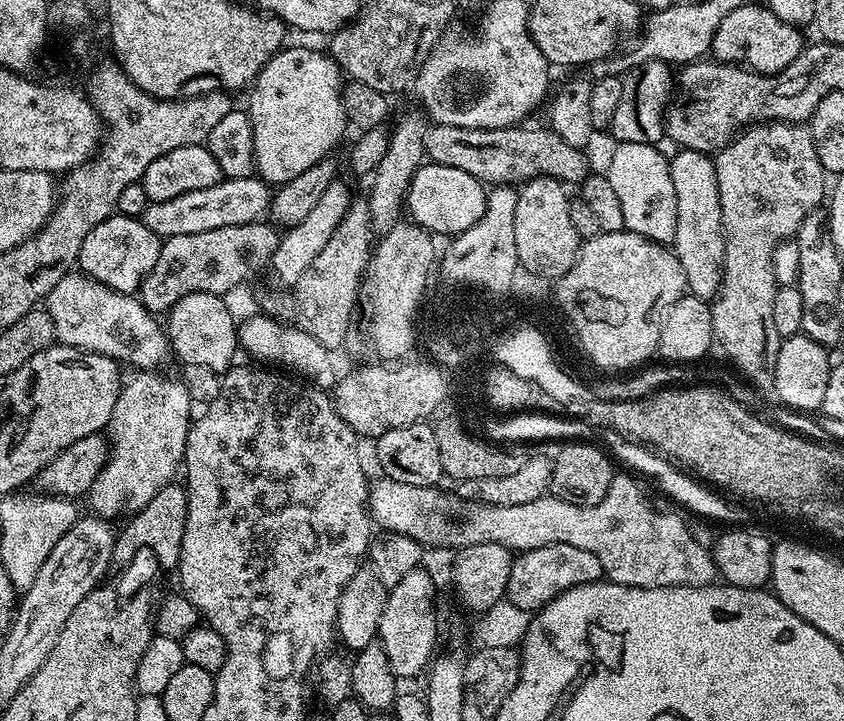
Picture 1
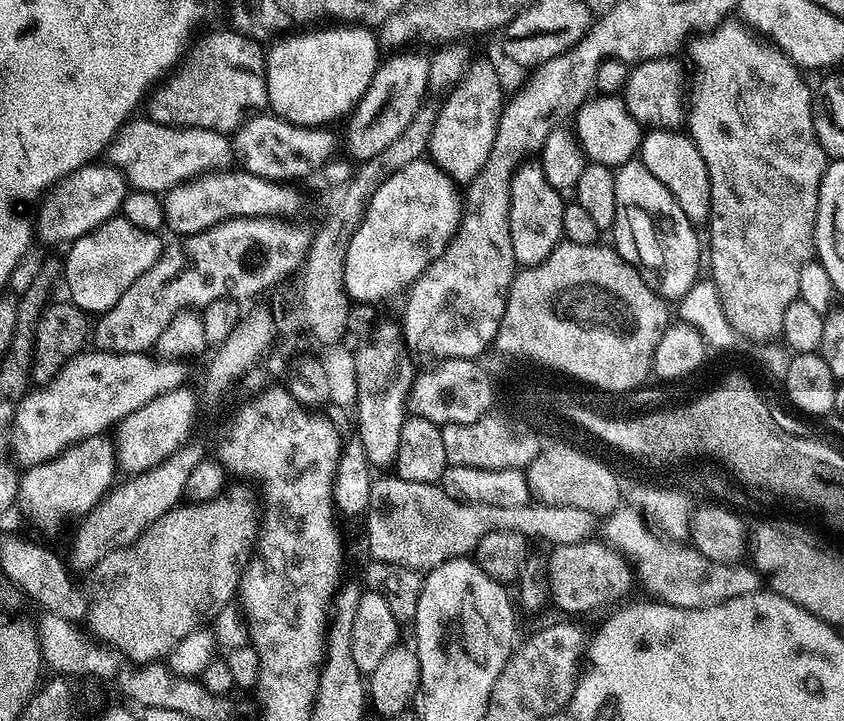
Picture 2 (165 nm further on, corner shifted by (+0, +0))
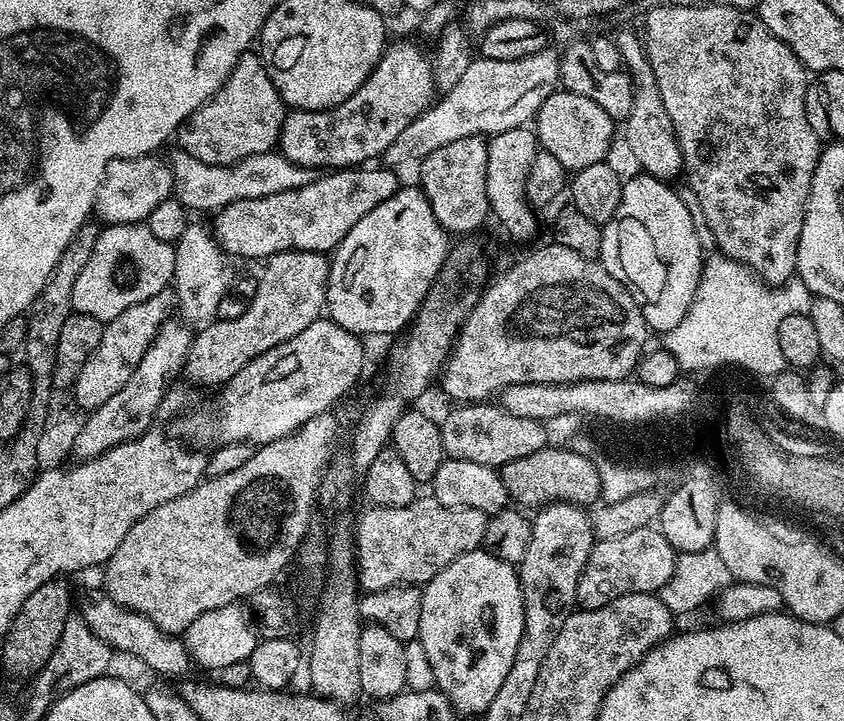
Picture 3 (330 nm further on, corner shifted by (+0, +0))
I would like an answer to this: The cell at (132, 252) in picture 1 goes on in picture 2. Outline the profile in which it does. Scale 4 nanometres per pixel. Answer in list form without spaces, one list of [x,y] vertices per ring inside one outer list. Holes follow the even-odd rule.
[[[117,214],[111,220],[102,222],[94,231],[71,241],[67,245],[68,257],[62,260],[62,280],[68,283],[67,299],[89,314],[103,314],[110,310],[158,262],[166,244],[155,232],[138,230],[124,220],[123,215]]]

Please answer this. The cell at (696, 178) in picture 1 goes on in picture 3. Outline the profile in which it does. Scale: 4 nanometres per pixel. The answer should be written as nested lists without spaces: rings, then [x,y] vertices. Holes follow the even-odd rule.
[[[624,28],[620,33],[615,33],[614,36],[618,50],[624,59],[623,67],[626,69],[630,79],[632,79],[632,105],[630,106],[630,114],[628,119],[623,121],[622,128],[628,135],[628,148],[632,151],[632,156],[641,164],[643,171],[649,176],[657,176],[658,179],[665,182],[675,181],[675,176],[678,177],[684,170],[684,159],[682,158],[682,150],[678,146],[678,138],[674,134],[674,126],[670,122],[670,114],[666,114],[666,105],[662,103],[662,94],[656,85],[654,78],[654,70],[648,61],[648,55],[644,49],[644,41],[639,35],[636,36],[630,29]]]

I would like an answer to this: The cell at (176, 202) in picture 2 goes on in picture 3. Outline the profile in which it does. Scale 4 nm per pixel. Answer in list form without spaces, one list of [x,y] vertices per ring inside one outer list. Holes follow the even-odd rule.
[[[383,166],[341,168],[311,180],[298,190],[230,202],[215,213],[216,241],[231,257],[245,256],[259,262],[279,252],[331,253],[354,230],[358,218],[366,218],[374,206],[386,202],[401,188],[402,180],[396,176],[393,169]]]

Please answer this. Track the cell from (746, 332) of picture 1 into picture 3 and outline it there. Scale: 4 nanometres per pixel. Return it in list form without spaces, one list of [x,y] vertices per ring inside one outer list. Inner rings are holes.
[[[705,2],[702,5],[668,5],[658,9],[650,9],[643,17],[644,32],[642,39],[644,49],[648,55],[650,66],[654,70],[654,78],[658,90],[662,94],[662,103],[666,105],[666,114],[670,114],[670,122],[674,126],[674,134],[678,138],[678,146],[682,150],[684,159],[683,175],[688,176],[687,187],[696,195],[696,205],[702,224],[705,229],[713,232],[715,247],[719,255],[728,256],[731,260],[746,265],[751,272],[756,273],[766,284],[779,286],[796,276],[796,251],[798,250],[798,238],[802,232],[804,221],[804,207],[810,194],[810,182],[814,170],[820,161],[822,142],[817,134],[814,134],[807,121],[806,96],[810,81],[810,73],[801,64],[799,58],[766,26],[760,21],[755,11],[747,8],[735,8],[723,2],[711,4]]]

